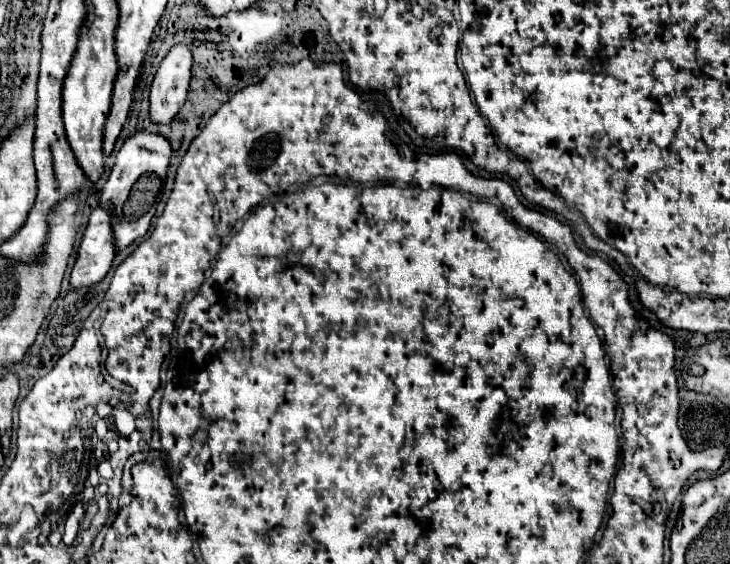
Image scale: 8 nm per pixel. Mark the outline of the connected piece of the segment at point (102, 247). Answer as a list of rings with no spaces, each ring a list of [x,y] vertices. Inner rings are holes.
[[[95,208],[89,216],[89,224],[85,228],[77,262],[71,272],[71,288],[93,286],[105,278],[115,258],[113,248],[113,230],[111,230],[111,214],[103,208]]]

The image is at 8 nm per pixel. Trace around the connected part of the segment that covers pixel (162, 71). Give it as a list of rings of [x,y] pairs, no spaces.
[[[173,46],[159,64],[149,88],[149,118],[155,124],[169,124],[187,98],[191,80],[191,52],[187,46]]]

